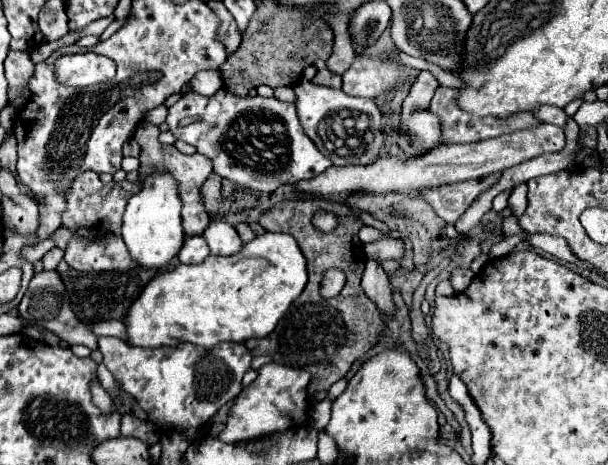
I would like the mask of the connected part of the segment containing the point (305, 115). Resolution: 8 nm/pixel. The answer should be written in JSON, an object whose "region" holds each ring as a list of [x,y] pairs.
{"region":[[[299,79],[293,85],[293,91],[297,95],[297,115],[305,135],[323,155],[329,157],[333,165],[369,165],[379,157],[383,147],[383,113],[373,99],[351,97],[341,89],[319,87],[307,79]]]}

